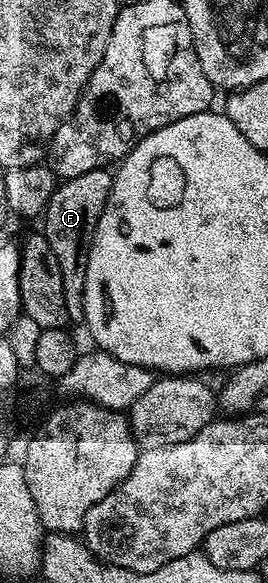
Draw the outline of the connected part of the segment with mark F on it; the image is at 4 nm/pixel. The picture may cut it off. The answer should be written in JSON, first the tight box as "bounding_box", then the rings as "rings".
{"bounding_box":[43,176,108,323],"rings":[[[79,176],[66,178],[51,196],[43,215],[45,239],[47,244],[51,244],[51,252],[55,252],[55,260],[59,260],[59,272],[63,272],[63,296],[70,323],[80,323],[85,317],[85,273],[89,243],[93,241],[97,221],[108,199],[106,190],[79,190]]]}

